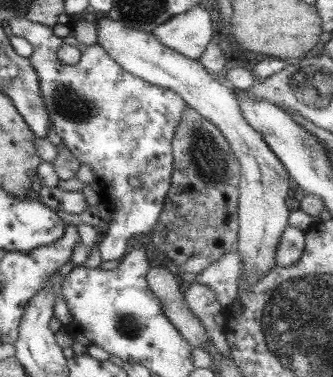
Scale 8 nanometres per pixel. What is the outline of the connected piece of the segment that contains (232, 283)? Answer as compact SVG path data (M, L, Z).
M234 247L233 250L223 254L213 265L203 269L197 276L195 283L209 286L215 292L219 304L226 311L229 304L239 294L238 284L243 271L243 265L245 264L241 262L239 250Z

